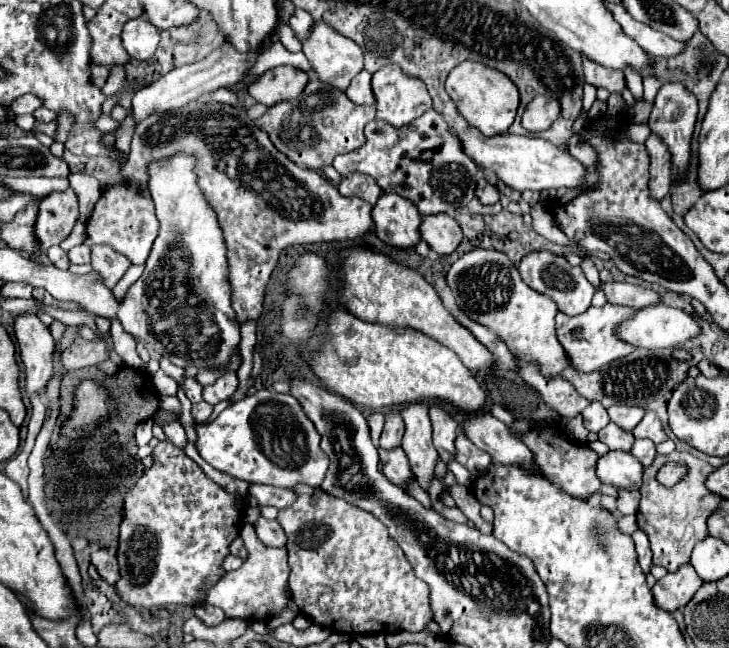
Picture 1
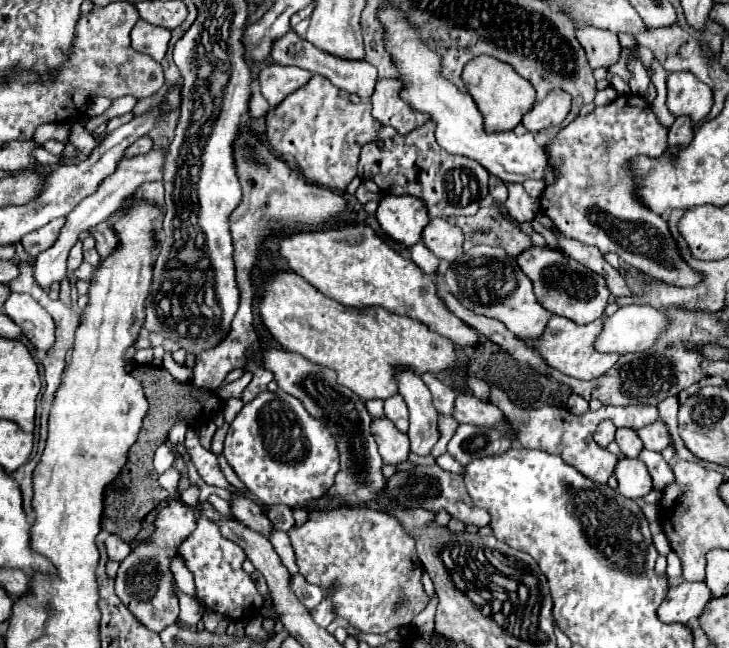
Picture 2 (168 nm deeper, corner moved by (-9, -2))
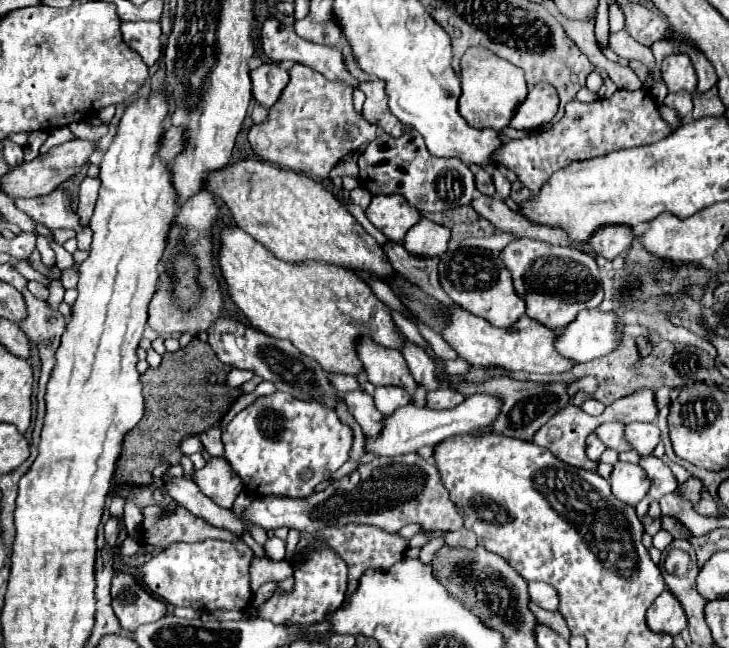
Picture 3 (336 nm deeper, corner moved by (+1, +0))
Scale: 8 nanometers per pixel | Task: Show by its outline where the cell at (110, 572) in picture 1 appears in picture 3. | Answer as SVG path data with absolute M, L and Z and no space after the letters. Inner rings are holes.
M114 517L108 519L108 523L104 525L104 539L106 539L106 545L114 545L116 543L116 537L118 537L118 521Z

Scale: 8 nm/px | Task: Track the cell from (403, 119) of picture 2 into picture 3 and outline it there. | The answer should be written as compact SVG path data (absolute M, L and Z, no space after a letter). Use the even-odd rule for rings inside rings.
M366 81L366 83L360 83L358 87L366 95L362 115L370 123L378 125L384 133L388 133L392 137L400 137L404 133L404 123L400 123L396 117L392 117L392 113L388 109L388 97L384 93L384 81Z

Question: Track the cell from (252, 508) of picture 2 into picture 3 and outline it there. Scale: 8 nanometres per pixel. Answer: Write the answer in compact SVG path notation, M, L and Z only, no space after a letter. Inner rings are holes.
M212 457L204 469L194 471L194 481L206 497L224 509L232 509L236 495L244 487L222 457Z

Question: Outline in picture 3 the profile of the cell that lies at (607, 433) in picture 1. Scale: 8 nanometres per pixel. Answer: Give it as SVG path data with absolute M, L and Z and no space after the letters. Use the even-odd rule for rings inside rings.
M604 423L604 425L600 425L596 429L596 435L598 435L598 439L606 447L610 447L614 451L628 451L628 449L632 449L632 445L624 437L624 425L622 423Z

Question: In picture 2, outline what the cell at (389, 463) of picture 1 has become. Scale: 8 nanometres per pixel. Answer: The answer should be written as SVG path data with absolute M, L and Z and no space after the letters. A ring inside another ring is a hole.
M386 417L382 419L372 419L370 431L378 443L378 451L384 459L384 463L402 463L406 461L410 453L410 441L408 435L398 431L394 423L390 423Z

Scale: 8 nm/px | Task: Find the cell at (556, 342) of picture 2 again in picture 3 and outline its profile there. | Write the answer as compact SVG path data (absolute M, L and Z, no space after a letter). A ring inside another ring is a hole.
M456 305L448 307L450 321L442 331L444 341L470 365L474 367L502 367L508 371L528 371L528 373L564 373L570 371L576 363L562 357L556 351L556 339L560 335L558 329L550 329L540 321L524 315L512 329L500 329L490 325L486 319L476 317Z

